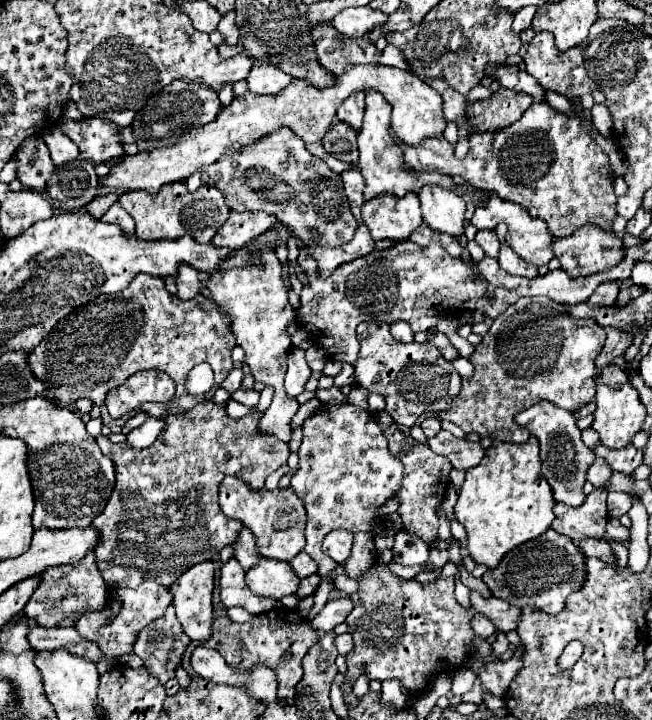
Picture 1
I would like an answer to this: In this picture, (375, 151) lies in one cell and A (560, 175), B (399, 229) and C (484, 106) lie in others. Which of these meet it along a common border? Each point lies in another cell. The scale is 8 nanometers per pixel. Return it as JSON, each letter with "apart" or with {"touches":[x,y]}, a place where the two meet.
{"A":{"touches":[419,170]},"B":{"touches":[392,195]},"C":"apart"}

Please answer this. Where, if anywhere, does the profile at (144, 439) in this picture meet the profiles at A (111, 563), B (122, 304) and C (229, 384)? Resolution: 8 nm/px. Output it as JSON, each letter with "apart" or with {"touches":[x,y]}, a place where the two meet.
{"A":{"touches":[151,443]},"B":{"touches":[156,417]},"C":"apart"}

